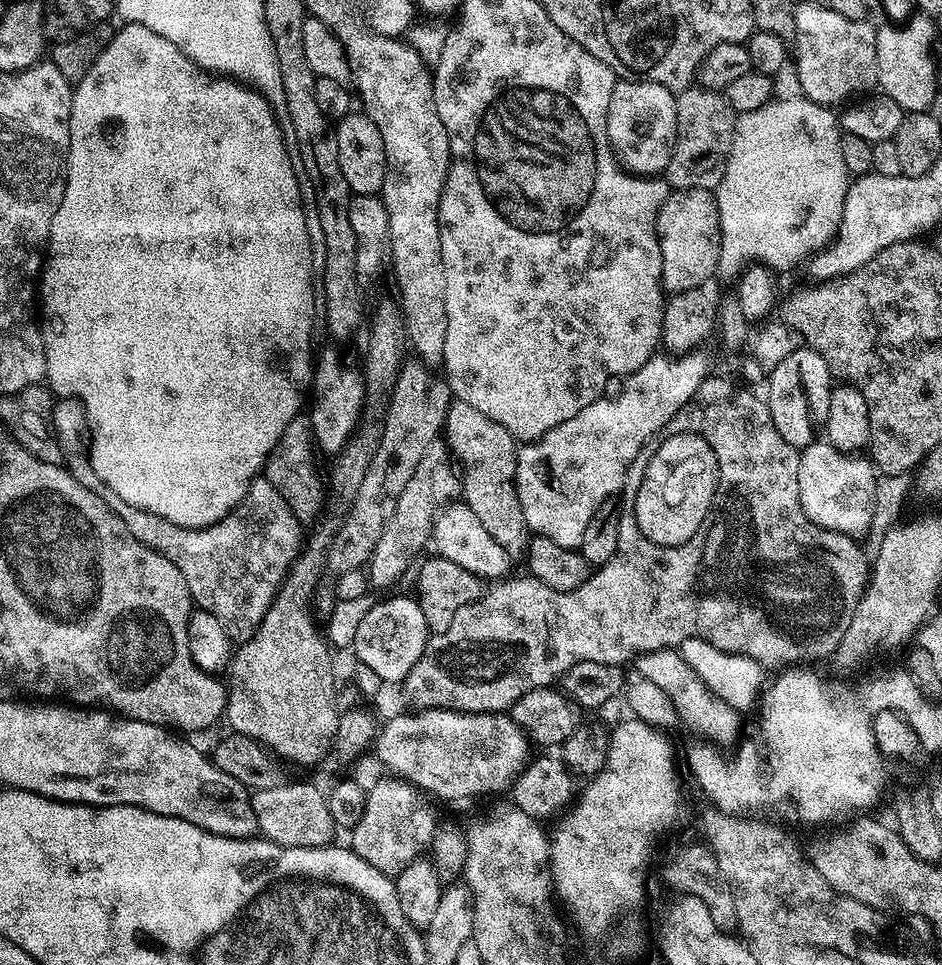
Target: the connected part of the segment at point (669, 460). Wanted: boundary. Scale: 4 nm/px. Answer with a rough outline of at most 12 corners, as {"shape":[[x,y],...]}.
{"shape":[[699,433],[667,435],[632,503],[652,544],[694,536],[716,492]]}

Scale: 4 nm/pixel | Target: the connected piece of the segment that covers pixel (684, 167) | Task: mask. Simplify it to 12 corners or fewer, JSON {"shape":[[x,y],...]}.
{"shape":[[693,86],[676,98],[669,189],[722,182],[738,113]]}

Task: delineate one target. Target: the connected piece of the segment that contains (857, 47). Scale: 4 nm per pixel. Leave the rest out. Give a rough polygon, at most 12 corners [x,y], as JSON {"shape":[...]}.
{"shape":[[797,3],[801,93],[843,105],[877,87],[876,28]]}

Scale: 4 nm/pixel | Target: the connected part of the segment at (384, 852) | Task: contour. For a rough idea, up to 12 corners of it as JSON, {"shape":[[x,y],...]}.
{"shape":[[399,778],[367,789],[350,847],[381,874],[432,843],[433,801]]}

